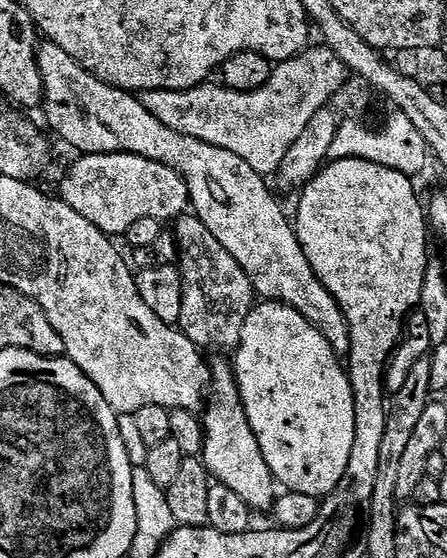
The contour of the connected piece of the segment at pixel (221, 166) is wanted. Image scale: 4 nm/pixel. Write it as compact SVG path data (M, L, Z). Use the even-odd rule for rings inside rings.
M51 43L39 46L36 62L40 68L40 74L44 77L44 99L42 113L48 116L48 125L69 145L77 149L80 155L107 155L110 153L133 153L139 157L145 157L151 161L162 163L178 175L188 188L188 200L191 212L238 259L238 267L246 271L253 289L264 301L282 301L284 304L294 307L302 316L311 323L317 325L323 333L340 335L347 334L348 324L340 305L326 291L326 287L314 275L310 267L310 259L302 251L302 247L296 238L296 230L293 222L284 214L278 198L272 194L272 189L267 185L265 174L254 171L246 159L238 159L234 151L226 151L222 147L214 147L210 143L202 143L202 139L194 139L190 135L182 135L178 131L170 131L165 123L159 121L147 110L139 96L133 95L129 90L118 89L115 85L108 85L98 80L93 73L88 73L62 47Z

